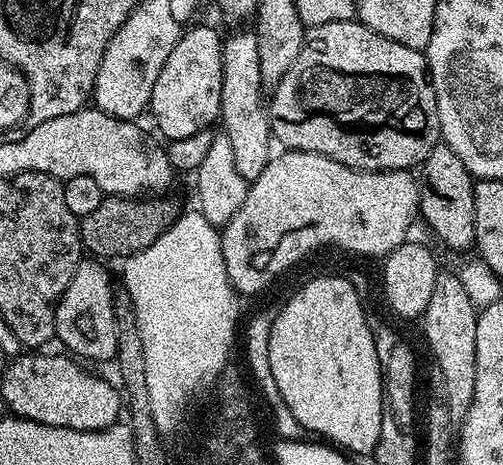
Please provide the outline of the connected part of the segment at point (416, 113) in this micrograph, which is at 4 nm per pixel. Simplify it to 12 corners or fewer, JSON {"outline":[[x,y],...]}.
{"outline":[[313,26],[271,91],[272,137],[355,170],[441,141],[421,51]]}

